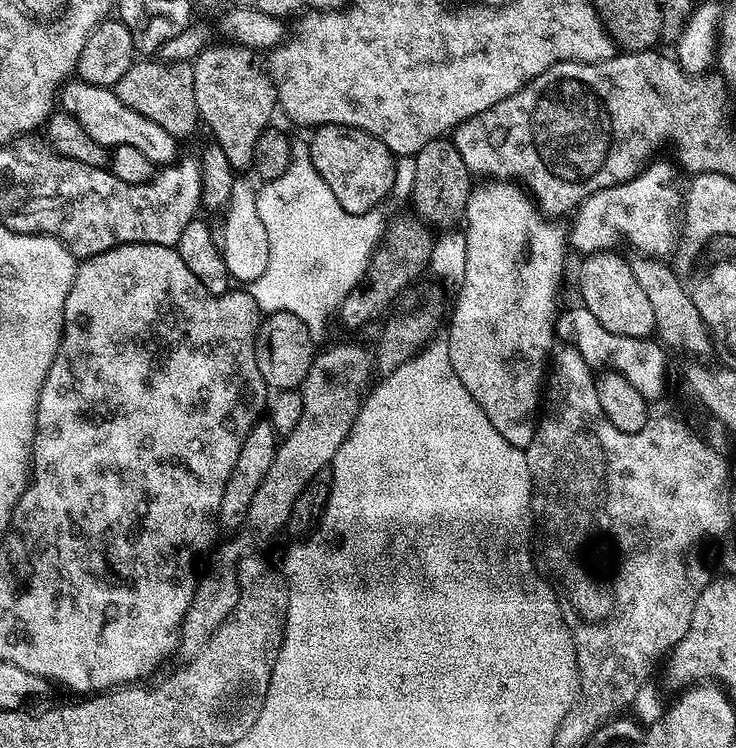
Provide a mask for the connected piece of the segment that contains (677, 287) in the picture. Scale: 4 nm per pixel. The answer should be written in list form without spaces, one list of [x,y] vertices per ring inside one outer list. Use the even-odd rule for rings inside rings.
[[[640,254],[637,257],[637,260],[631,261],[634,278],[638,278],[642,291],[646,293],[650,307],[654,310],[659,339],[669,349],[682,348],[688,352],[707,353],[710,348],[708,327],[702,322],[702,314],[698,314],[698,306],[694,306],[692,293],[686,287],[685,281],[676,276],[671,263],[649,254]]]

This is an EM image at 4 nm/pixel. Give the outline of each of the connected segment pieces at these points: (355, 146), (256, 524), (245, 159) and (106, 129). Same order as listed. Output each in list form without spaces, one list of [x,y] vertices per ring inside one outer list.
[[[321,124],[315,129],[312,140],[307,141],[308,157],[312,159],[314,170],[330,186],[330,194],[338,198],[342,210],[346,210],[355,216],[361,216],[373,211],[388,196],[388,191],[396,188],[396,165],[397,157],[392,155],[387,146],[378,142],[378,138],[371,136],[369,132],[364,132],[361,128],[351,128],[341,124]]]
[[[338,344],[334,348],[328,348],[324,353],[317,355],[312,361],[310,370],[306,374],[304,383],[300,385],[299,391],[302,396],[302,416],[300,417],[298,424],[286,432],[286,435],[279,441],[276,453],[274,454],[274,462],[270,462],[270,470],[266,473],[266,478],[262,482],[262,486],[258,486],[258,490],[254,490],[254,502],[250,502],[250,514],[248,515],[247,527],[253,528],[256,532],[261,532],[264,536],[272,536],[276,531],[283,529],[287,525],[290,518],[290,510],[294,510],[294,502],[298,502],[298,494],[302,494],[302,490],[310,482],[310,478],[314,478],[314,474],[325,471],[331,465],[333,458],[336,456],[338,446],[342,446],[342,442],[350,434],[352,429],[352,423],[356,421],[356,415],[360,412],[360,405],[362,403],[362,395],[365,393],[366,387],[364,383],[367,382],[371,372],[374,372],[374,356],[371,351],[368,352],[360,344]]]
[[[208,46],[203,52],[198,53],[196,59],[191,61],[194,74],[194,102],[198,102],[201,121],[212,131],[211,139],[222,146],[226,153],[226,159],[237,173],[244,174],[252,168],[254,158],[254,142],[258,142],[258,134],[262,134],[265,128],[273,123],[272,111],[277,111],[276,87],[268,77],[267,71],[256,65],[256,60],[251,51],[237,46],[225,46],[226,48],[214,48]]]
[[[72,78],[64,85],[58,97],[58,104],[63,111],[75,118],[78,126],[82,126],[86,134],[90,134],[90,138],[94,138],[94,142],[103,144],[109,150],[114,150],[118,146],[134,146],[134,150],[142,150],[142,154],[150,158],[153,166],[171,166],[177,163],[177,137],[162,130],[158,122],[142,118],[138,110],[130,110],[130,106],[123,104],[112,88],[94,86],[87,84],[85,80]]]

